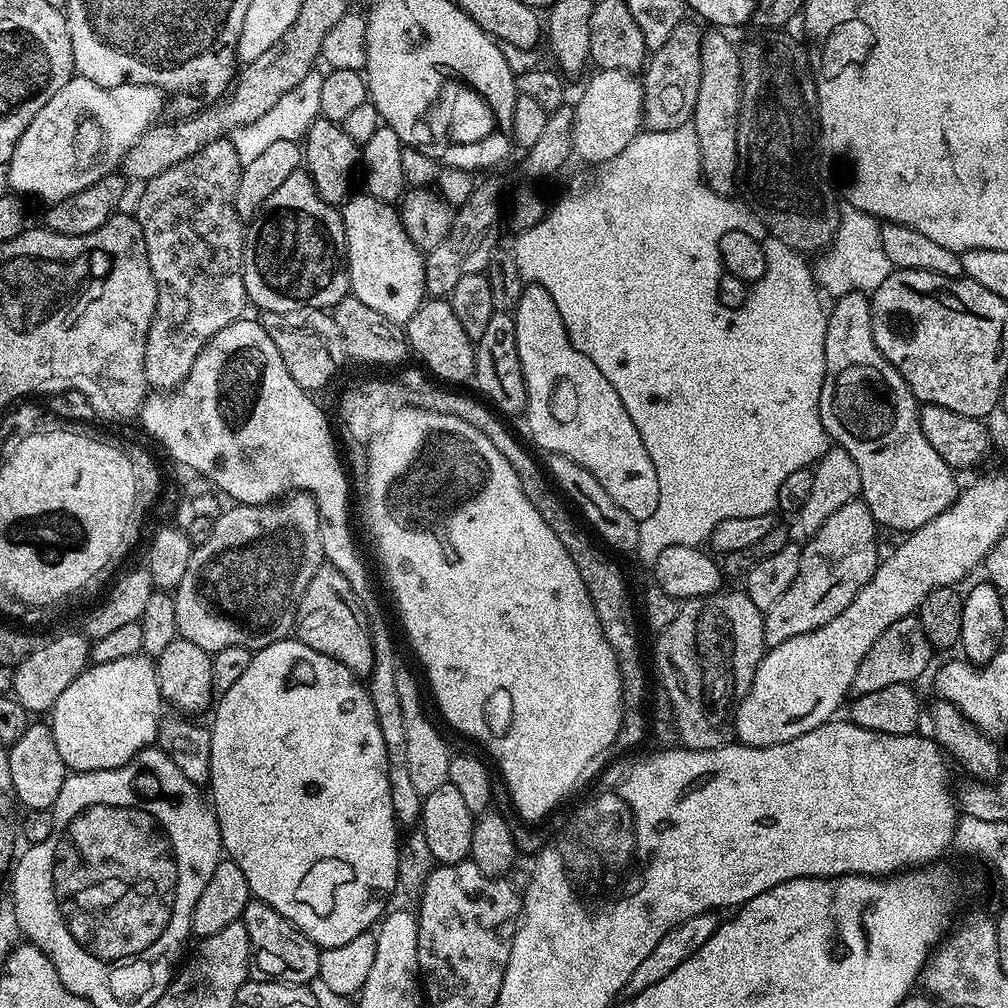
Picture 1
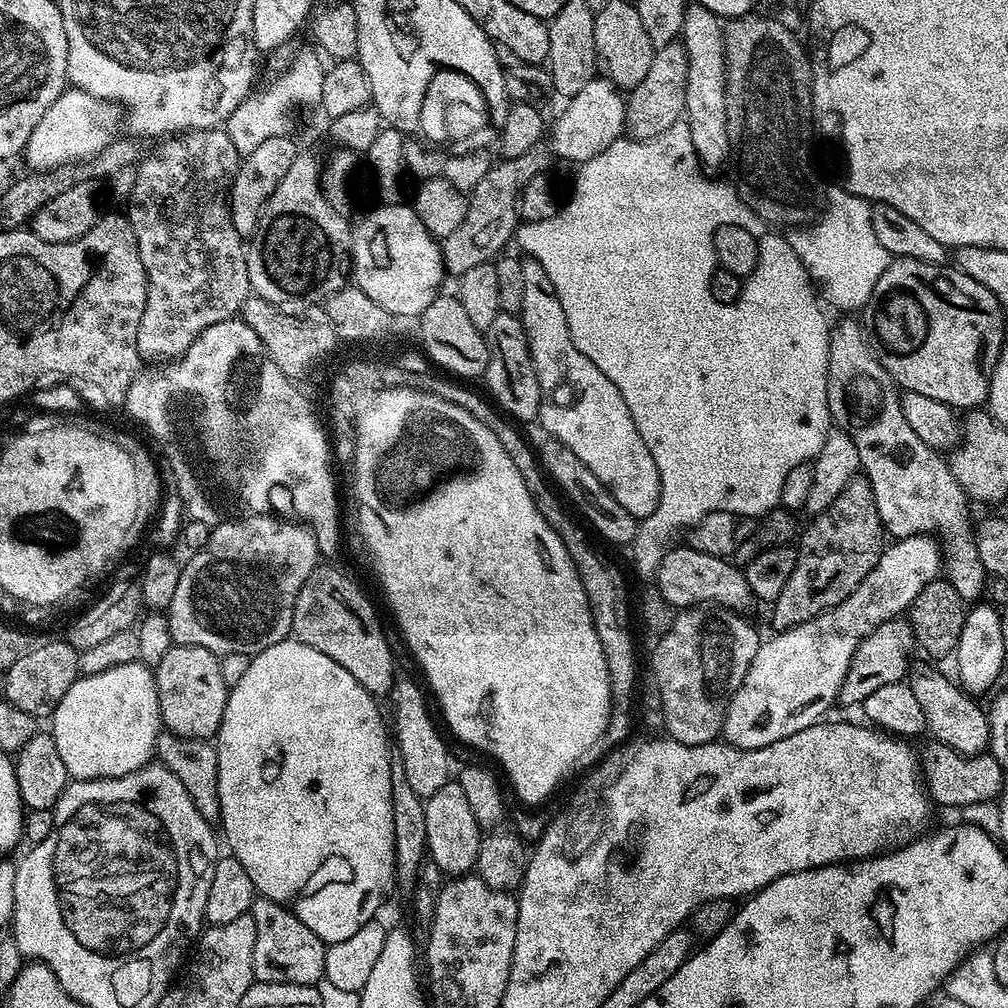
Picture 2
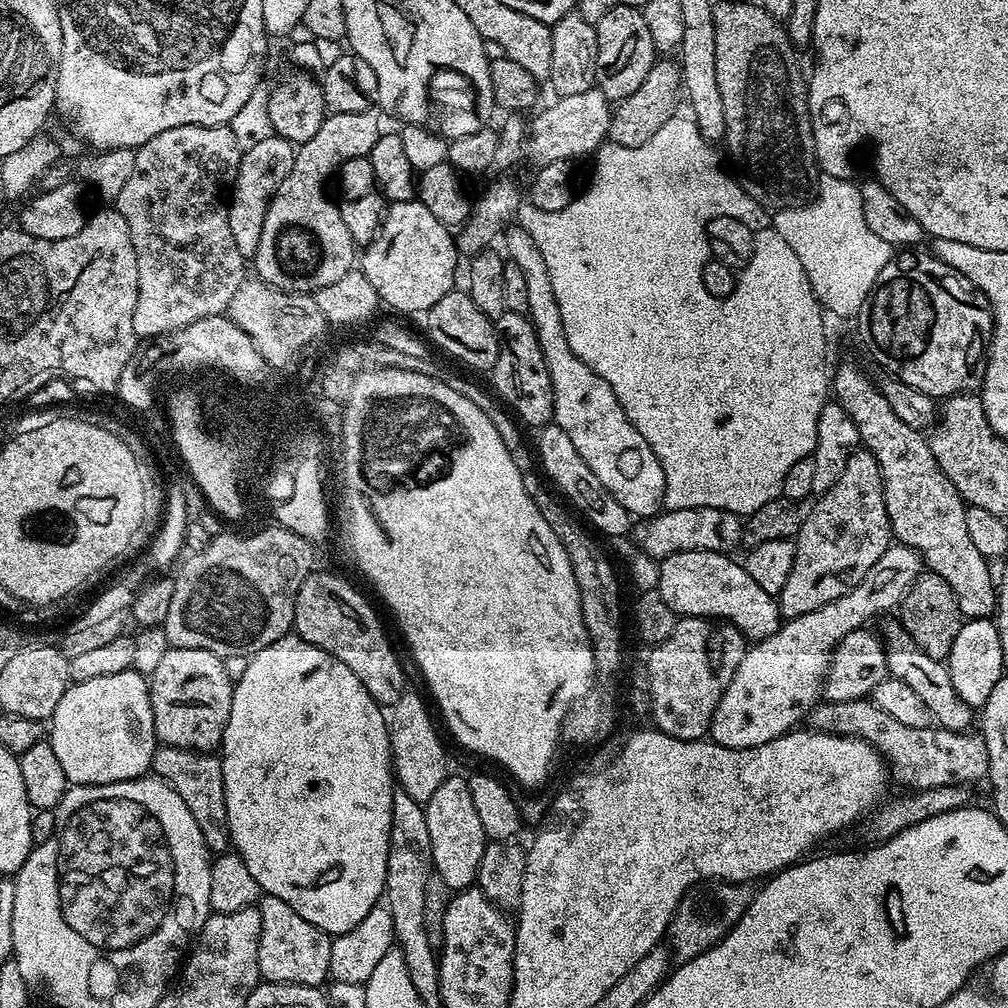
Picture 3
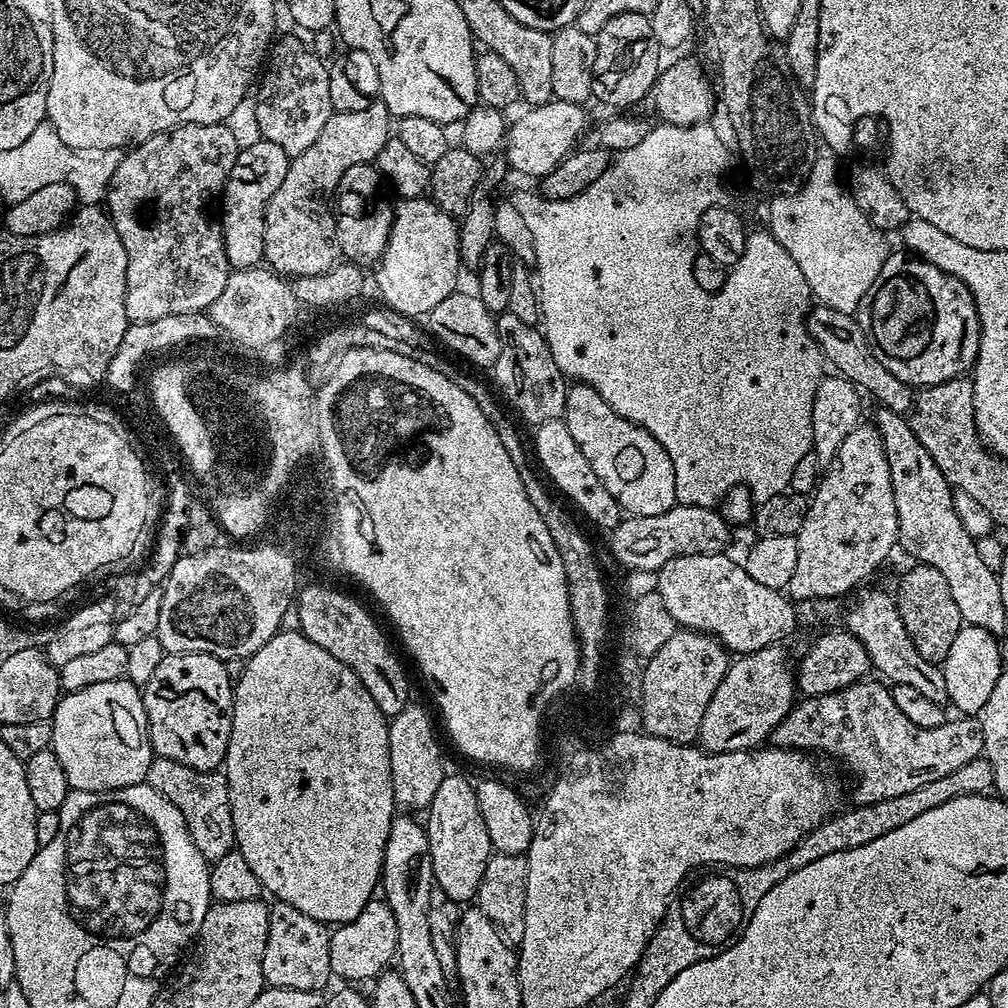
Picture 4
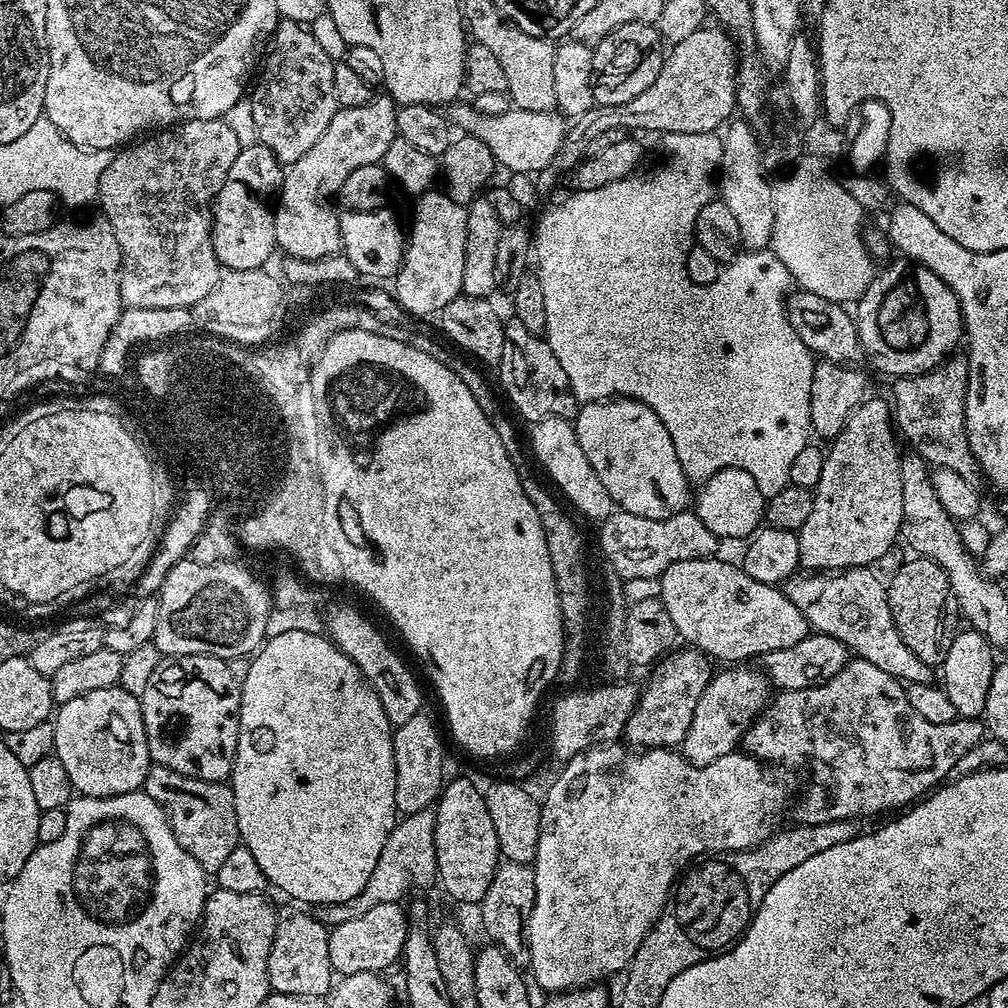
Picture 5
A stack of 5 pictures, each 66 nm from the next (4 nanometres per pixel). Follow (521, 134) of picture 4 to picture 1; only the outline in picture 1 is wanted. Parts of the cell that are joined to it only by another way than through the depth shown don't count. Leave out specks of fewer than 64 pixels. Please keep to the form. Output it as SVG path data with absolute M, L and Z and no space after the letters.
M605 68L593 73L584 88L584 93L580 96L580 101L574 104L572 147L576 156L580 155L586 163L592 164L591 166L599 166L605 164L610 158L622 154L622 150L626 150L626 146L630 146L632 139L642 131L644 94L641 81L633 73Z

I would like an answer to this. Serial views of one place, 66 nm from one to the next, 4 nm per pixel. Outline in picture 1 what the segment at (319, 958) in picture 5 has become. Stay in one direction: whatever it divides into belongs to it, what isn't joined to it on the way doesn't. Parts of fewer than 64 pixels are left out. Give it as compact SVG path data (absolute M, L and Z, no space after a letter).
M253 898L248 901L242 919L246 926L246 934L250 934L248 975L251 979L271 984L308 986L318 977L321 948L313 940L306 938L302 930L298 930L286 918L282 918L278 910Z

